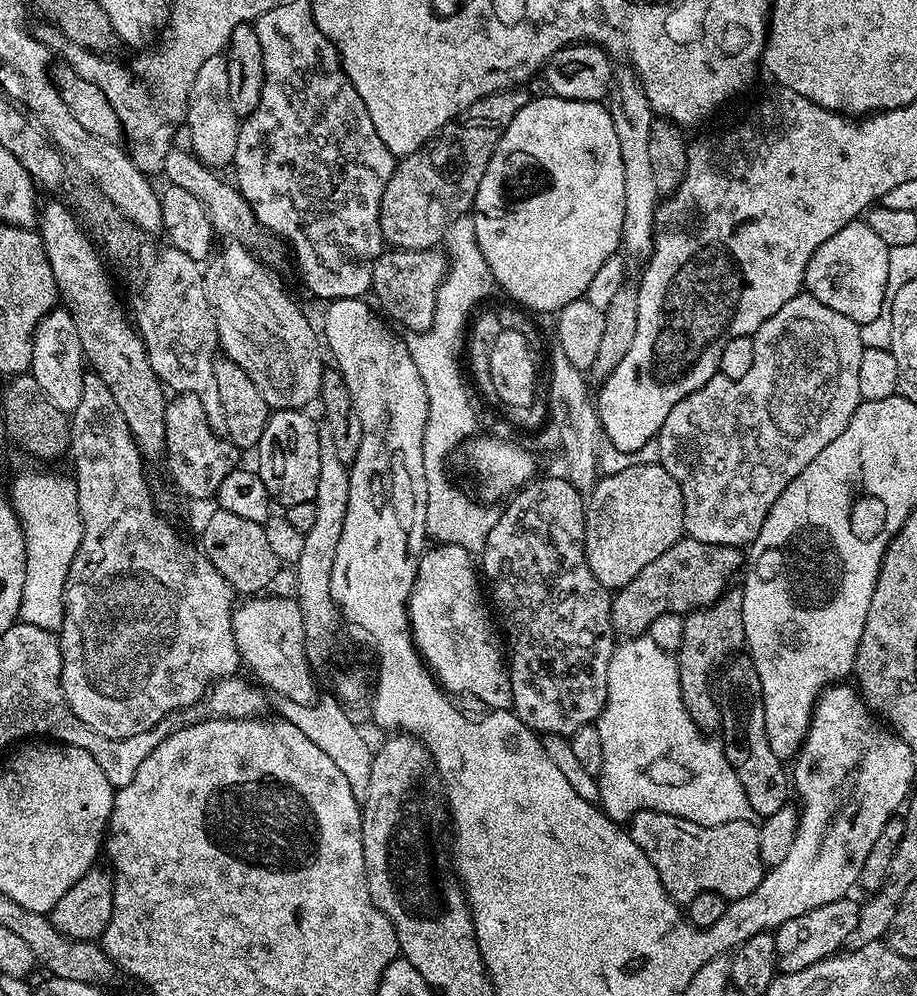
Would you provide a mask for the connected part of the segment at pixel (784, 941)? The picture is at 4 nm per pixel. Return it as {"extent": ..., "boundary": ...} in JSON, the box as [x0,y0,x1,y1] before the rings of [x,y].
{"extent":[775,898,860,973],"boundary":[[[852,898],[826,902],[826,906],[818,906],[814,910],[806,910],[806,914],[798,914],[798,918],[790,918],[781,928],[775,929],[776,967],[781,973],[806,970],[828,956],[835,956],[847,945],[850,934],[854,934],[854,926],[858,926],[860,904]]]}

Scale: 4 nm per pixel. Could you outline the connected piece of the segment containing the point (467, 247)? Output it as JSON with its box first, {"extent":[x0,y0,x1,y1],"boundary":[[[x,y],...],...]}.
{"extent":[406,215,497,554],"boundary":[[[471,215],[458,217],[454,226],[450,226],[446,237],[447,244],[446,252],[450,257],[448,270],[436,291],[432,325],[423,332],[409,335],[406,340],[414,358],[414,366],[418,366],[418,374],[422,374],[428,399],[428,417],[424,431],[424,469],[428,483],[428,501],[424,531],[431,539],[433,536],[436,544],[462,546],[467,552],[480,554],[484,551],[490,530],[494,530],[496,525],[497,509],[481,506],[466,493],[459,492],[448,481],[444,463],[451,452],[453,455],[464,441],[471,440],[478,432],[476,408],[468,397],[468,388],[464,385],[460,364],[462,368],[462,353],[466,348],[466,329],[469,327],[470,317],[481,307],[479,304],[491,294],[492,288],[494,292],[494,281],[490,266],[486,266],[486,258],[482,258]]]}

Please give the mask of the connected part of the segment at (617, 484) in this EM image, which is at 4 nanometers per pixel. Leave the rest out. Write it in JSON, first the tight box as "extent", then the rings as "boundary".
{"extent":[584,462,685,590],"boundary":[[[659,462],[652,464],[628,464],[609,476],[601,475],[596,481],[586,500],[584,509],[584,553],[590,566],[590,574],[602,582],[609,590],[625,588],[654,558],[666,554],[674,542],[685,535],[684,507],[682,506],[682,490],[678,490],[678,482],[670,478],[670,474]]]}

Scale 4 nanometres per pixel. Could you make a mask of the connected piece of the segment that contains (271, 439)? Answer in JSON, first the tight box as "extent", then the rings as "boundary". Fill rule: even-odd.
{"extent":[255,408,320,509],"boundary":[[[277,408],[262,430],[262,438],[256,443],[255,471],[260,473],[269,496],[281,509],[310,503],[318,490],[318,442],[320,428],[299,408]]]}

